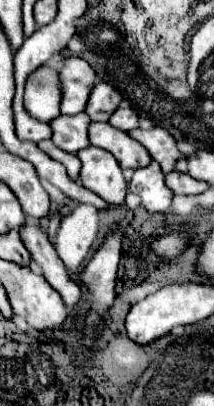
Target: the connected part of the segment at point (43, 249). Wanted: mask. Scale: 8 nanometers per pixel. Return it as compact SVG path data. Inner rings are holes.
M25 225L21 237L23 237L23 243L27 245L29 253L33 255L33 261L43 271L43 277L49 281L49 285L59 291L59 295L63 297L67 307L75 307L81 299L81 287L67 273L57 251L49 243L47 233L37 225Z

